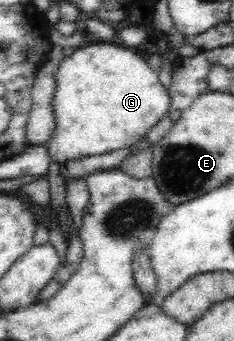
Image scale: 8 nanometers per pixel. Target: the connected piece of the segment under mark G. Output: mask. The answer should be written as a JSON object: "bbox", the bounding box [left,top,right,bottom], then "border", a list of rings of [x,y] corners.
{"bbox":[44,42,169,162],"border":[[[105,42],[77,48],[74,53],[60,62],[53,76],[55,91],[51,100],[55,129],[44,144],[51,160],[66,162],[78,156],[103,156],[119,148],[131,147],[164,115],[168,115],[169,89],[165,88],[158,73],[150,69],[146,61],[147,57],[142,50]]]}

